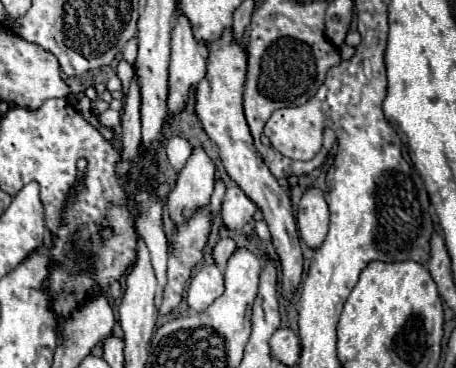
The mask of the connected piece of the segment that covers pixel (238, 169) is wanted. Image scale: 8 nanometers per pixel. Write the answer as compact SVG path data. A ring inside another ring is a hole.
M225 30L223 36L217 42L209 44L209 56L207 56L207 74L197 84L197 102L195 112L207 132L207 136L219 146L223 166L231 180L239 184L239 188L257 204L257 208L263 212L265 222L269 226L275 252L281 262L281 292L287 302L291 302L293 294L297 292L297 286L301 284L303 274L303 252L297 236L297 224L291 216L291 200L287 192L279 186L275 176L265 166L261 154L253 146L253 138L247 126L247 120L243 116L243 84L245 84L245 70L247 70L247 54L243 50L243 44L231 42L231 30Z

